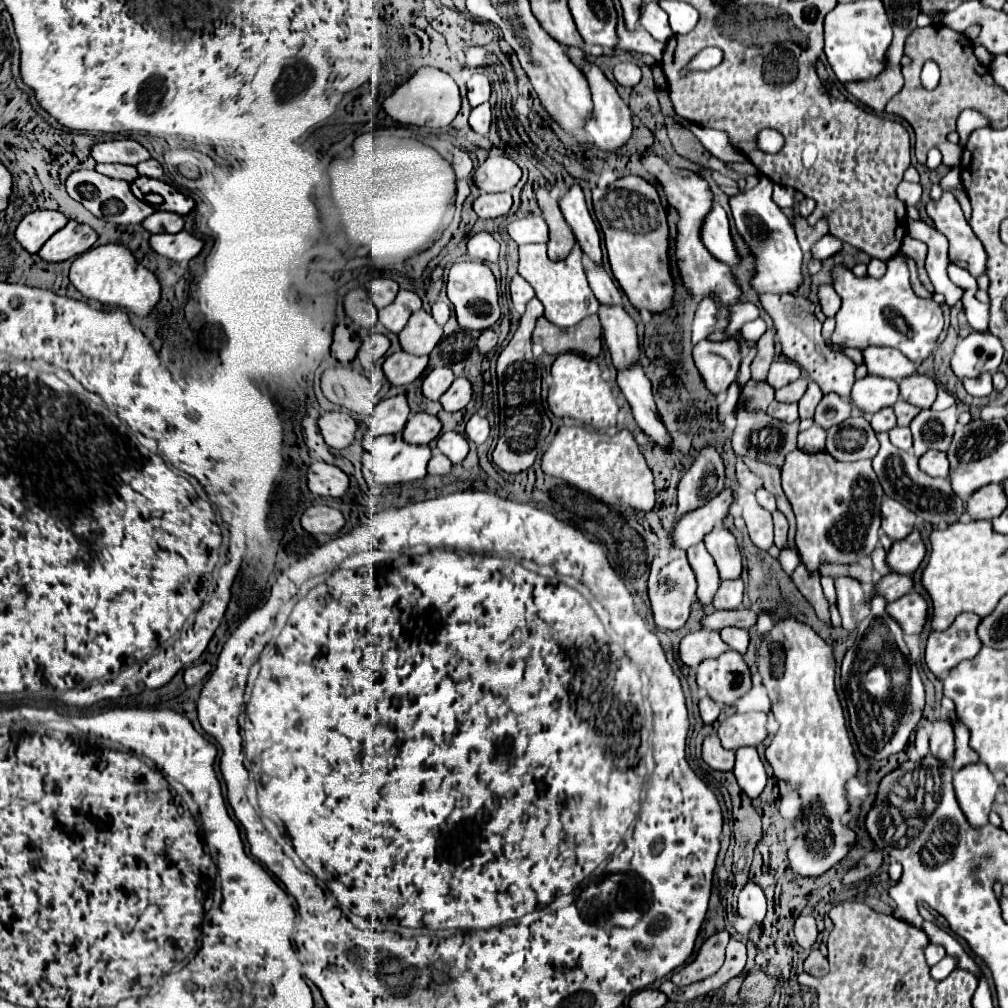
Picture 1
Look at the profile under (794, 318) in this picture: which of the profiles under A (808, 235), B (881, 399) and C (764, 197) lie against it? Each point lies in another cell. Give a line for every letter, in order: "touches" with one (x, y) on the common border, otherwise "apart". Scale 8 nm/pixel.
A: apart
B: touches (851, 389)
C: touches (777, 293)

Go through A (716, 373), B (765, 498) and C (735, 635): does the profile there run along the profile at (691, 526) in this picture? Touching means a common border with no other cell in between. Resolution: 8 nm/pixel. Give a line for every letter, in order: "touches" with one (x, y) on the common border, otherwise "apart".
A: apart
B: apart
C: apart

